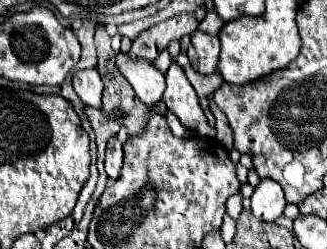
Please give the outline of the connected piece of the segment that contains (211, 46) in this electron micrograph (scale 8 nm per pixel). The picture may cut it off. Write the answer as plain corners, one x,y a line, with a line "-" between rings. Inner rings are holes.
197,30
195,34
191,34
187,56
193,70
197,70
199,74
213,74
219,62
219,38

